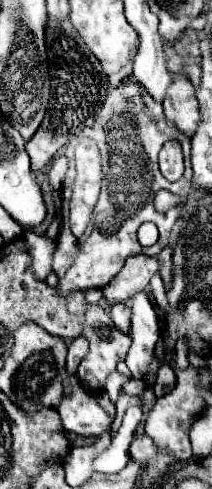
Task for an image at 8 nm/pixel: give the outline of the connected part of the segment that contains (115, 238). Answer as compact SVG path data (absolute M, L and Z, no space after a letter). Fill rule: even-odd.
M128 77L126 83L120 83L108 91L96 121L90 127L82 129L80 137L92 137L100 147L104 191L94 207L88 229L84 231L82 237L76 239L68 227L68 217L62 217L62 227L54 251L54 273L60 277L58 291L62 295L90 287L94 289L106 287L110 279L124 267L124 261L130 255L146 253L150 257L156 257L160 249L168 245L170 229L180 219L184 211L184 203L192 191L190 169L184 171L182 179L176 183L166 181L158 169L158 153L166 139L178 139L182 143L184 161L190 167L190 153L192 153L190 137L180 129L176 129L174 125L168 125L162 111L162 103L152 99L148 91L134 77ZM160 189L168 189L170 193L180 195L182 203L166 213L158 213L154 209L154 195ZM146 221L156 223L160 229L160 239L152 247L142 247L136 239L138 227Z

